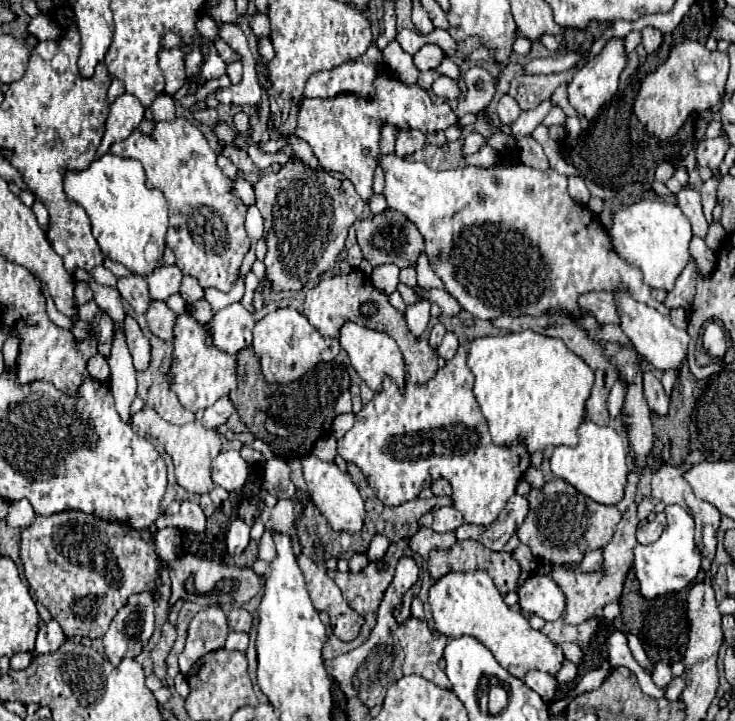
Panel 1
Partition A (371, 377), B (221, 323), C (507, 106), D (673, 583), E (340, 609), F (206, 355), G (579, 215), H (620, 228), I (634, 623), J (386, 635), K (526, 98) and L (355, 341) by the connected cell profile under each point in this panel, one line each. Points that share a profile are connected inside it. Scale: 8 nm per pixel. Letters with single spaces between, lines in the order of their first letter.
A L
B
C
D
E
F
G
H
I
J
K

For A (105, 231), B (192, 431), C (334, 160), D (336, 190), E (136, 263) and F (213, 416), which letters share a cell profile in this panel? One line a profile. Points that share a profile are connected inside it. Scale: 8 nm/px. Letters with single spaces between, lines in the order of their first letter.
A E
B
C
D
F

